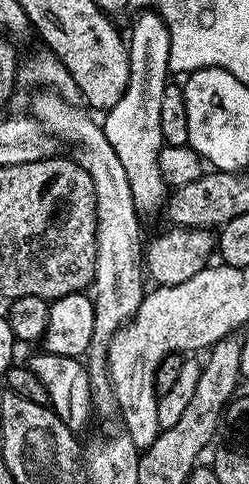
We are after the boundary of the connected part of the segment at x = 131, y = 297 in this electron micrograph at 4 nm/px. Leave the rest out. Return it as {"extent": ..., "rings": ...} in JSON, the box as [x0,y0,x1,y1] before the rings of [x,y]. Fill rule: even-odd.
{"extent":[31,93,147,415],"rings":[[[49,93],[41,94],[45,95],[37,95],[33,99],[33,103],[37,108],[31,111],[32,118],[36,119],[54,140],[60,141],[60,139],[63,139],[71,146],[77,146],[75,161],[92,177],[95,185],[95,197],[97,198],[97,265],[95,267],[96,277],[94,277],[91,284],[93,294],[93,336],[91,337],[91,345],[87,352],[85,364],[88,369],[88,379],[91,381],[94,410],[99,415],[109,415],[112,412],[114,414],[118,410],[118,406],[117,398],[114,397],[113,386],[110,385],[109,346],[115,337],[115,333],[133,318],[133,314],[137,312],[139,305],[147,294],[147,286],[145,287],[147,275],[143,270],[143,242],[141,243],[141,222],[143,222],[143,219],[131,197],[131,181],[127,181],[127,169],[123,169],[119,157],[115,157],[115,149],[111,149],[111,145],[107,141],[104,126],[98,120],[96,123],[92,119],[92,117],[94,118],[92,114],[89,114],[90,116],[84,115],[79,108],[73,107],[77,105],[70,105],[68,102],[62,101]]]}

